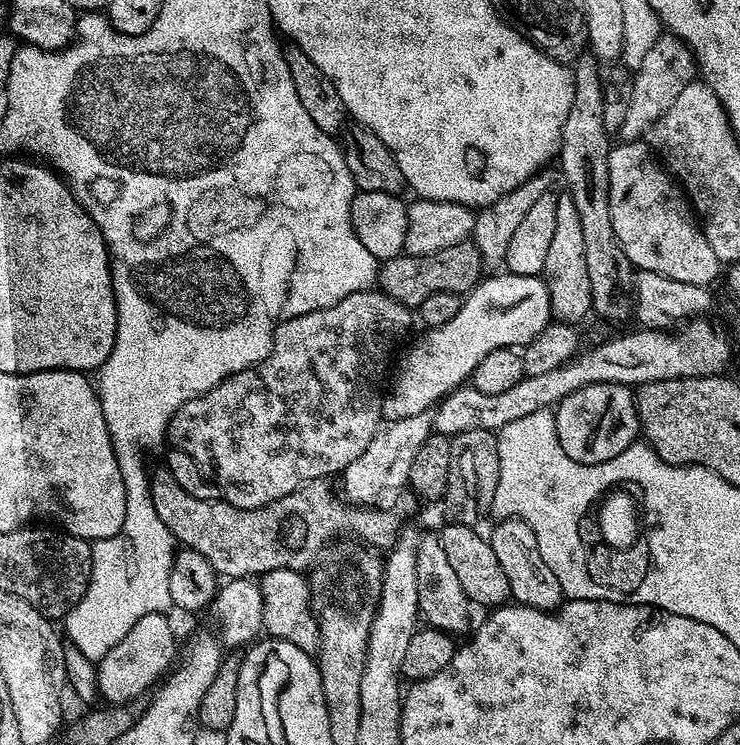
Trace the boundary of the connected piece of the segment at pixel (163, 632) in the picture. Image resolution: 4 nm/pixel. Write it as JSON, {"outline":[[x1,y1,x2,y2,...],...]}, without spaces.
{"outline":[[157,610,146,614,146,618,138,618,138,622,134,622,134,626,130,626,130,634,126,634,126,638,122,638,122,642,118,642,118,646,110,646,106,655,101,657,96,664,96,682,100,691,99,697,103,701,106,699,106,702,112,706,124,706,129,703,127,700,136,700,147,688,149,690,155,689,161,683,162,675,169,671,178,656,176,632,172,629,168,618,165,613]]}

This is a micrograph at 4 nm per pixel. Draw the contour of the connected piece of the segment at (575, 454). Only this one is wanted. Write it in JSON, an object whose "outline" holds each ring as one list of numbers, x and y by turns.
{"outline":[[591,384,582,386,554,408,556,413,556,429,558,442,562,442,562,450,574,458,574,462,583,464,601,464,610,458,618,458,622,450,637,443,640,432,640,419,636,413,636,394,627,384]]}

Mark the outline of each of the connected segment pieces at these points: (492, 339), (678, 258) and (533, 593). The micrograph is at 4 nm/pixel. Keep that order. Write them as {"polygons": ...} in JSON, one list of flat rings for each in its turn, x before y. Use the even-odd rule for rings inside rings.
{"polygons":[[[505,271,503,274,488,274,480,283,461,299,458,314,437,328,429,328,424,337,409,350,392,380,392,392,385,391,382,396,382,416,385,421,410,418,435,409,438,403,456,388,461,387,471,377,472,371,495,348,514,348,537,340,544,328,553,319,552,303,548,293,548,282,540,276,523,276]],[[643,139,616,142,609,147,608,165,610,166,610,219,614,221,614,234,618,234,618,242,622,242,622,250,626,250,626,258,630,258,633,269,654,274,666,274,666,278,674,278,677,282,694,282,705,286,715,285,716,275,722,272,722,261,714,254,710,242,706,242,706,234,690,203,689,197,682,191,681,185,670,175,669,169,654,155]],[[518,516,501,519,497,524,500,525,490,535,490,543,494,558,498,558,498,566,502,566,502,574,506,574,506,582,510,582,511,599,543,612,559,609,562,593,558,578,554,578,554,570,546,566,546,558,542,558,542,550,538,550,538,538,534,538,534,530]]]}

